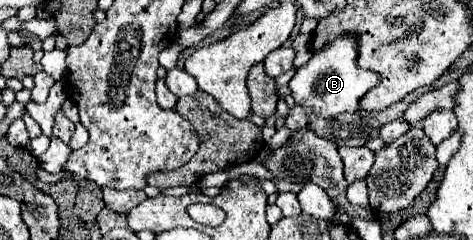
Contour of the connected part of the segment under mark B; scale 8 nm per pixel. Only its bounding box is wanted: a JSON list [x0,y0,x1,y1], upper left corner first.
[288,37,378,119]

